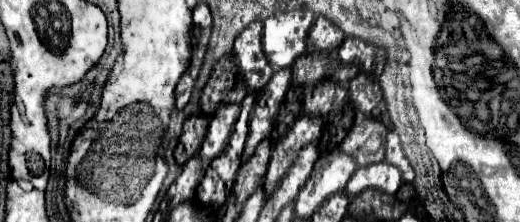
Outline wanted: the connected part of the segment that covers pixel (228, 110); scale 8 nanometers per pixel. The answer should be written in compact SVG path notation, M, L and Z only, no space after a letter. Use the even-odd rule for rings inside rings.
M223 105L209 117L207 135L199 149L201 157L205 157L205 165L209 165L213 161L213 157L217 157L217 153L221 153L221 149L229 141L229 133L231 133L237 117L239 117L239 105Z

